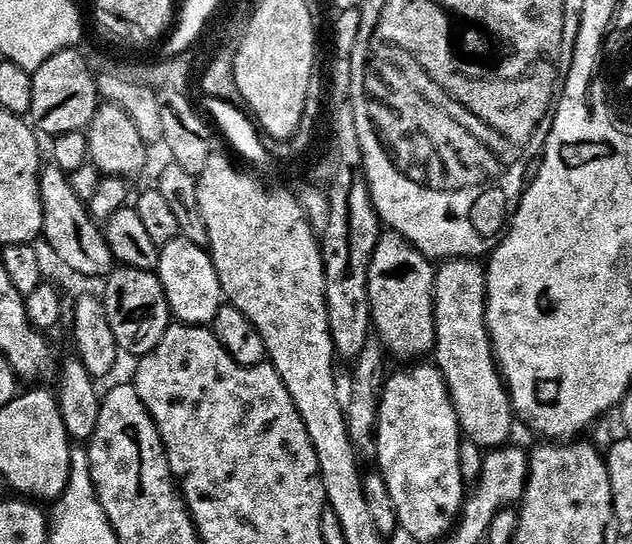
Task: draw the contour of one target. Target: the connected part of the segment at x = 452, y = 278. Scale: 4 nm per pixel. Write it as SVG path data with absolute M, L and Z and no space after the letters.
M477 259L447 260L437 269L434 278L436 338L432 356L446 380L465 439L479 444L482 450L493 450L511 443L516 413L514 403L510 401L510 389L502 378L494 346L490 342L490 330L486 327L486 268L478 264L481 263Z

